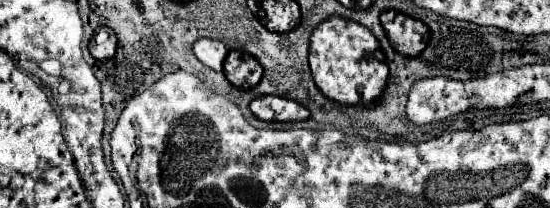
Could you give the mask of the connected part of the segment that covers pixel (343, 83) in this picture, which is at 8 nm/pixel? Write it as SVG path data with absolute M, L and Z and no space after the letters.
M331 17L323 21L311 35L309 65L317 89L325 97L341 105L375 107L389 81L389 69L379 41L367 27L345 21L341 17Z

